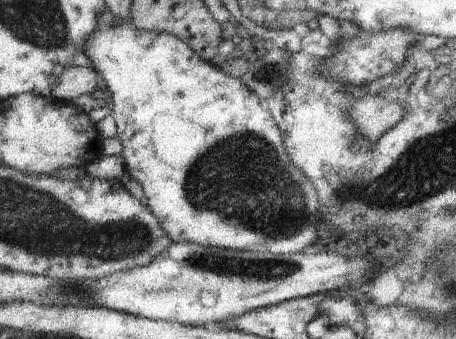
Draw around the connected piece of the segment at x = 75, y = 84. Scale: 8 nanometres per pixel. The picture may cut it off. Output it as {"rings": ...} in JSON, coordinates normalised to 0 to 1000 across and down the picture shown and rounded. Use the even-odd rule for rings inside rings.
{"rings":[[[158,195],[138,206],[129,245],[114,260],[116,289],[158,301],[178,283],[211,271],[219,254],[219,218],[200,195]]]}

